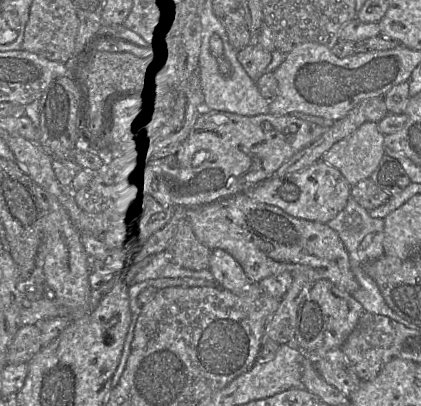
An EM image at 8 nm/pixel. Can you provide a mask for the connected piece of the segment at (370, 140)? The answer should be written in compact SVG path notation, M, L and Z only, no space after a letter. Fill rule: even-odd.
M365 122L355 132L333 144L323 154L321 160L338 169L353 186L361 180L369 178L379 165L385 154L384 136L379 131L376 122Z

